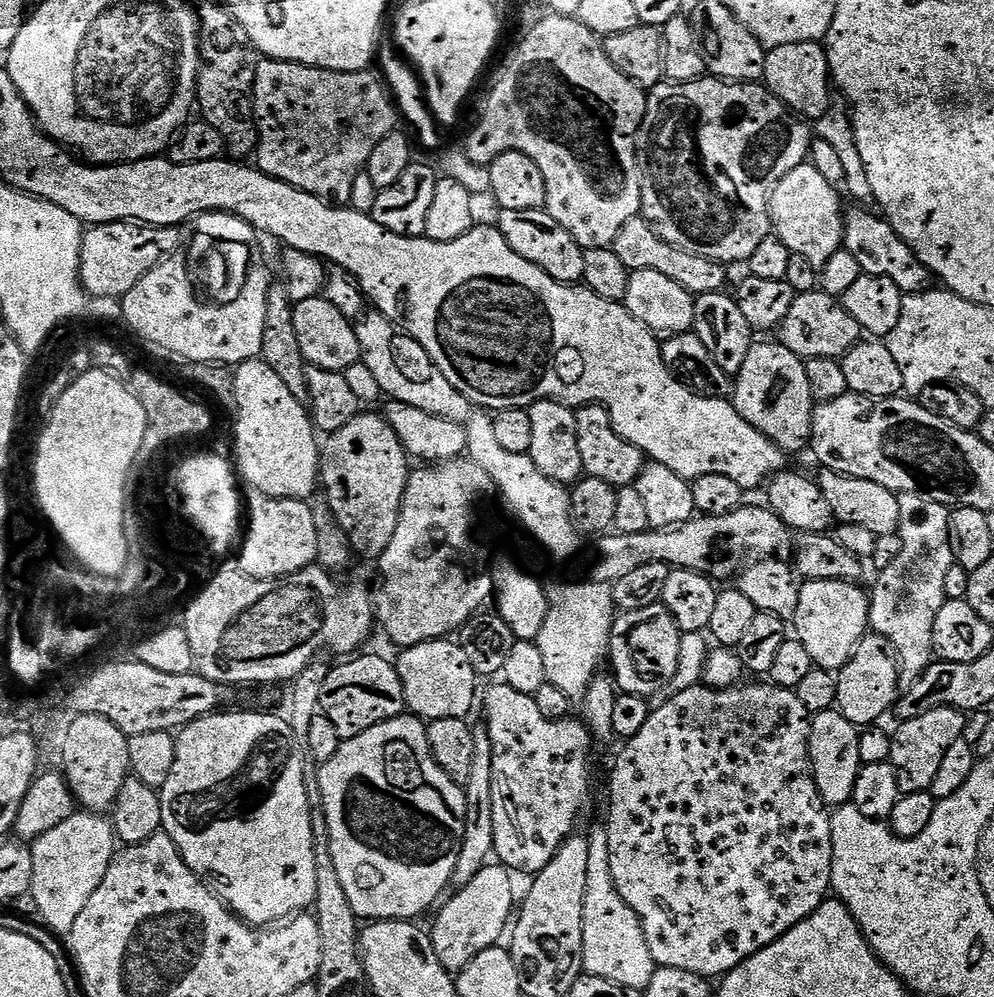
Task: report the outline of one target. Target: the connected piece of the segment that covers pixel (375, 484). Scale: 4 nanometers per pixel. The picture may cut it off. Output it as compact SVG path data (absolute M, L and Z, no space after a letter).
M361 411L323 441L320 480L328 491L326 504L348 535L353 553L376 558L390 545L395 527L402 523L400 507L408 489L410 457L388 419L372 412Z

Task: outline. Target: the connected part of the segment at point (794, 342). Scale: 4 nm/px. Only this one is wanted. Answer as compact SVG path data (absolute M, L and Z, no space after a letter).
M817 290L797 294L794 298L794 306L790 306L786 316L782 318L778 335L780 335L778 336L779 343L784 344L786 350L798 354L803 361L810 358L834 358L835 360L840 360L855 344L860 343L862 329L858 326L858 322L854 322L854 318L850 318L850 314L837 297Z

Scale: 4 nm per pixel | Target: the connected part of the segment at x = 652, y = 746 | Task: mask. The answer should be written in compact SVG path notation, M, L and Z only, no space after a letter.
M701 682L693 688L684 690L676 697L663 701L659 705L661 708L653 707L646 718L646 726L642 726L642 730L638 730L638 734L627 737L625 744L628 745L621 750L620 757L617 758L616 765L612 768L612 781L608 784L608 825L606 825L606 831L608 833L608 849L610 850L610 874L614 878L614 886L618 890L618 894L622 894L622 898L630 906L630 910L634 910L634 914L638 914L638 918L642 922L642 930L646 934L646 946L650 946L650 954L656 965L662 968L673 968L674 970L690 970L690 974L698 974L705 978L727 976L746 958L758 954L763 948L770 946L778 938L782 938L794 926L798 926L798 922L802 922L807 916L814 914L814 910L818 910L818 906L829 899L832 886L832 839L830 838L832 812L829 805L825 804L823 798L818 794L818 786L814 782L814 774L812 773L812 763L808 753L812 716L806 710L806 706L802 706L798 694L793 689L779 688L771 682L763 682L764 684L748 683L741 682L731 686L709 686Z

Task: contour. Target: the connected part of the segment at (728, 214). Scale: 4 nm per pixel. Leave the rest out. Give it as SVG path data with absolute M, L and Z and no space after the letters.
M707 74L685 84L677 84L675 80L665 79L663 82L655 84L647 93L647 97L648 105L644 121L639 134L636 135L636 156L640 160L640 171L644 182L642 202L640 203L642 215L652 223L654 230L663 240L670 242L670 246L678 246L678 250L705 256L725 266L743 265L752 257L754 250L758 250L758 246L762 246L762 242L766 242L766 238L773 235L770 198L774 186L779 180L786 178L786 174L790 174L790 170L794 170L794 166L805 163L809 159L814 139L814 132L809 121L797 116L763 83L717 80L715 76Z

